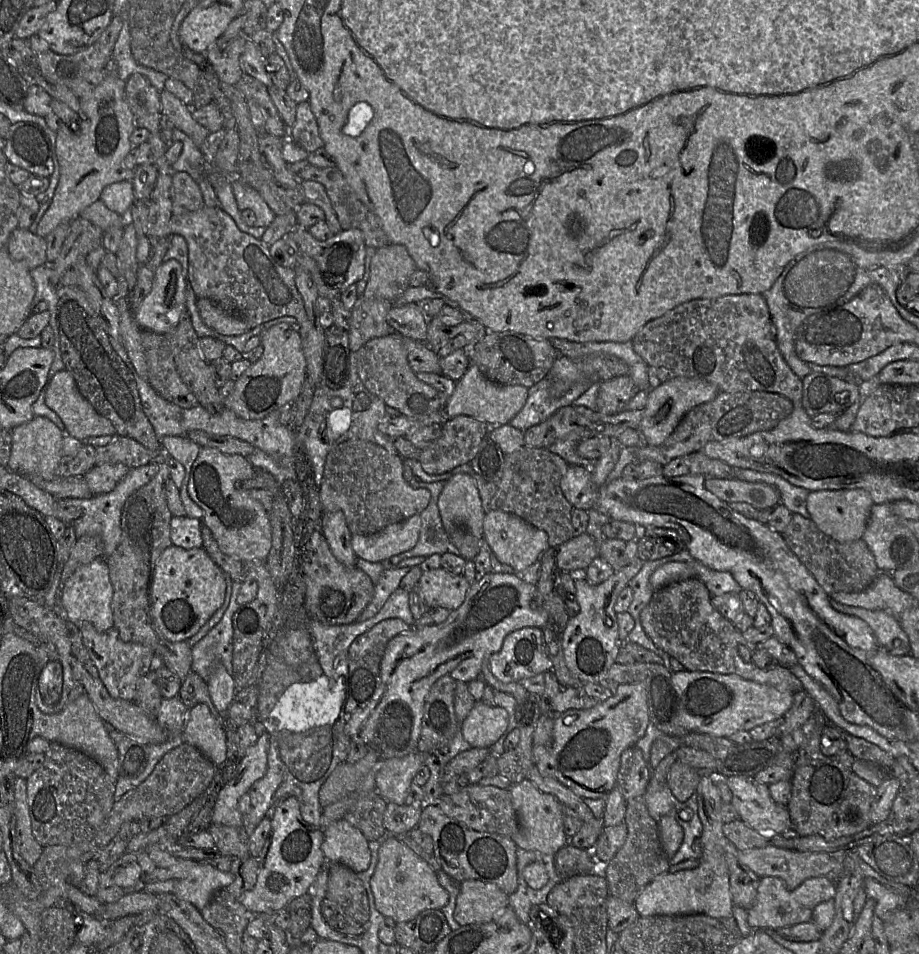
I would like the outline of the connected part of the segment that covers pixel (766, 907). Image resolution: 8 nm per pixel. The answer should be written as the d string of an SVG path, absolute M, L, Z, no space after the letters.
M820 876L806 879L794 890L788 890L778 877L762 877L757 888L756 901L747 910L747 922L751 928L779 929L812 921L815 907L822 902L834 899L836 892L837 883L830 877Z

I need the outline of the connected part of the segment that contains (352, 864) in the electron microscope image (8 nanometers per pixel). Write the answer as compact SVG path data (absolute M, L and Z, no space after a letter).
M344 819L326 827L321 850L329 862L343 864L359 873L370 865L368 841L360 830Z

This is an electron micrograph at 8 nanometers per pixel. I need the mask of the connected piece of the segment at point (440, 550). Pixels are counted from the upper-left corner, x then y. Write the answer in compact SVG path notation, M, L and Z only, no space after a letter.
M414 475L408 484L415 489L427 489L430 492L430 501L420 513L421 528L416 545L408 551L383 560L381 563L384 569L395 569L399 562L413 556L429 557L433 554L442 555L447 552L460 555L457 547L449 541L438 508L438 498L445 482L423 482L418 476Z

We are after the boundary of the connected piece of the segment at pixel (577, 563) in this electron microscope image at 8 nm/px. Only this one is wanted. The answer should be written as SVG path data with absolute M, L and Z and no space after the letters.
M583 533L555 548L554 556L559 571L578 574L599 556L599 543Z

